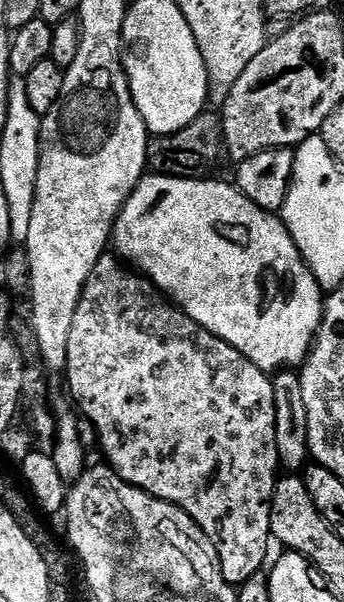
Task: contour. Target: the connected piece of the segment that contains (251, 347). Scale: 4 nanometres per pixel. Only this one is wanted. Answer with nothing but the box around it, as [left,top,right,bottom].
[112,174,324,374]

